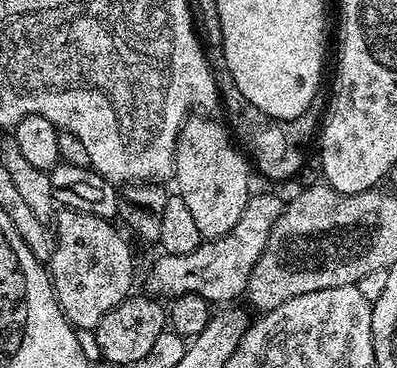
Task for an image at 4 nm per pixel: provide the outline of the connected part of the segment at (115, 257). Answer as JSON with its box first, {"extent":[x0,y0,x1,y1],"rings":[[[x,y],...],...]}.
{"extent":[49,208,135,331],"rings":[[[66,208],[54,215],[54,246],[49,263],[51,285],[55,288],[61,312],[76,331],[94,331],[95,326],[101,324],[101,316],[117,308],[117,304],[132,293],[135,258],[131,255],[130,244],[123,239],[124,231],[115,224],[101,216]]]}

